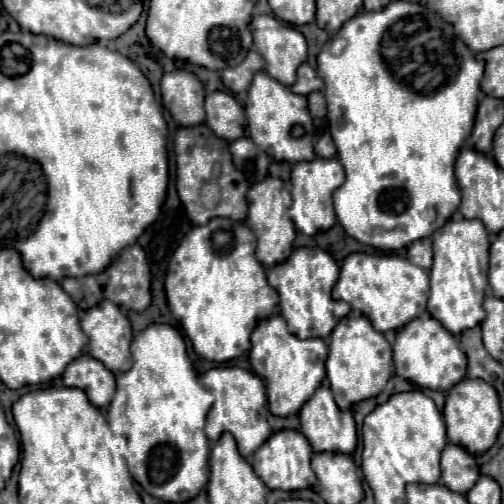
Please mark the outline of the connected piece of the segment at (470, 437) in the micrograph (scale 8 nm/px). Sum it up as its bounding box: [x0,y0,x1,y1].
[444,378,502,454]

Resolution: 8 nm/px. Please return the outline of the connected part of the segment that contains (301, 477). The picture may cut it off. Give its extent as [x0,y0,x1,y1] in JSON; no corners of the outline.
[252,430,316,490]

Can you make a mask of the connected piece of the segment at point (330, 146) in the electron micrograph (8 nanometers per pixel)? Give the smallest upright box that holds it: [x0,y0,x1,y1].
[316,134,336,158]

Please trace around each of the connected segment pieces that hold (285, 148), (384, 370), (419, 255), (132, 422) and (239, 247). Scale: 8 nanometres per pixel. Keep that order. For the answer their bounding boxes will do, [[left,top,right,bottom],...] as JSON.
[[246,70,314,162],[326,316,392,410],[406,238,432,270],[106,324,210,502],[164,218,278,362]]

